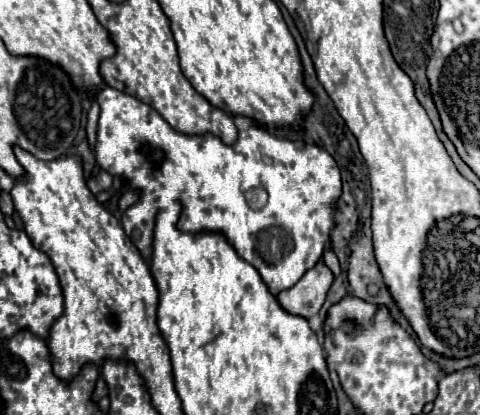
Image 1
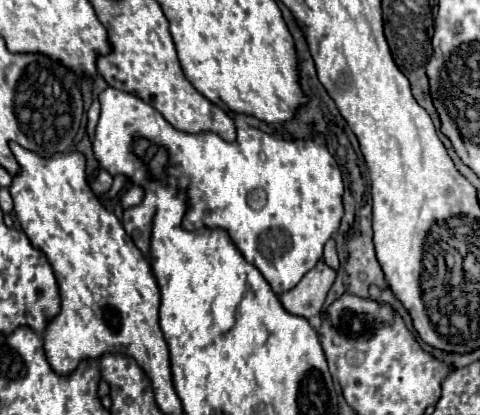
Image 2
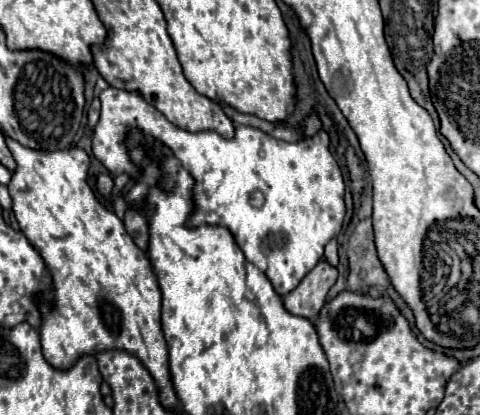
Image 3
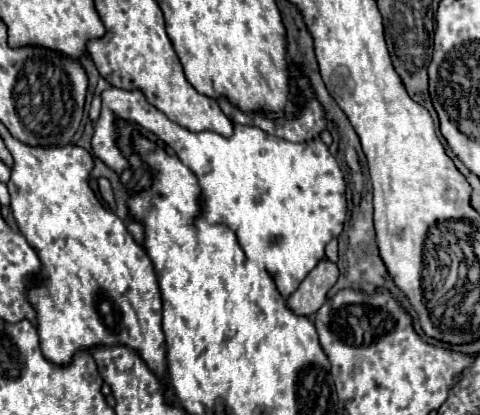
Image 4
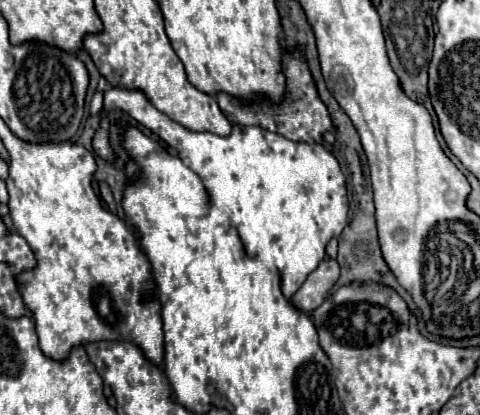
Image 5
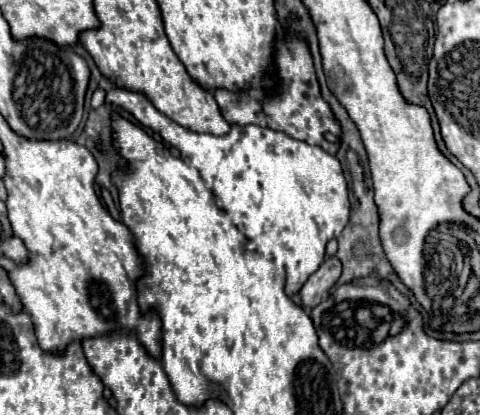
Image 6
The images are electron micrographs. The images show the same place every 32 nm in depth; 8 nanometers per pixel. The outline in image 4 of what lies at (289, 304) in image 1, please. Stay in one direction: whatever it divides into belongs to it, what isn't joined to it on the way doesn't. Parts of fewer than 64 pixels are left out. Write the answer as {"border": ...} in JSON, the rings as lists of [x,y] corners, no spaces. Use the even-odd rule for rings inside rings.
{"border":[[[330,260],[318,262],[318,266],[304,278],[298,290],[288,298],[288,306],[302,316],[312,316],[326,302],[328,290],[338,280],[338,266]]]}

